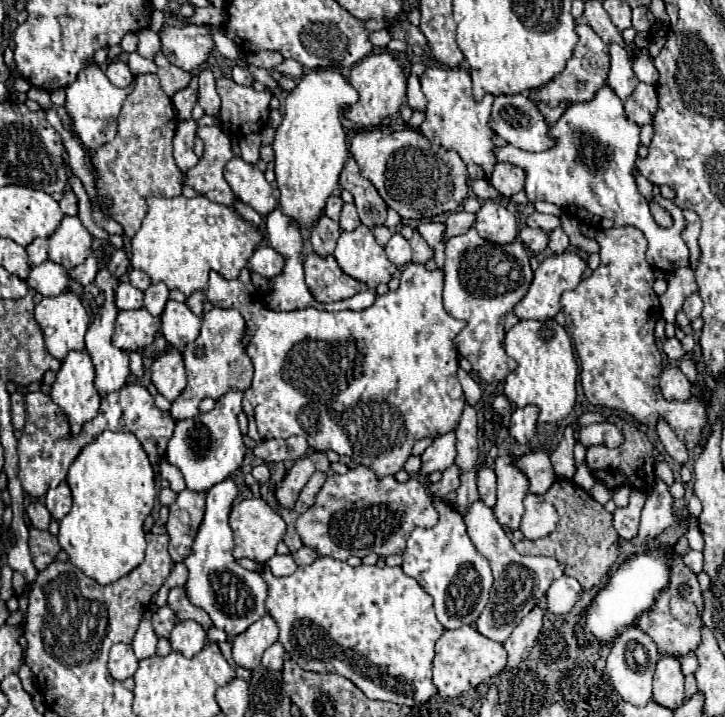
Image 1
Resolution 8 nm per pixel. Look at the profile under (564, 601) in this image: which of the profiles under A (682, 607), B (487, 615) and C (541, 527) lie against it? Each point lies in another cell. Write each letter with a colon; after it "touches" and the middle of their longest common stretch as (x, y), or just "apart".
A: apart
B: touches (551, 584)
C: apart

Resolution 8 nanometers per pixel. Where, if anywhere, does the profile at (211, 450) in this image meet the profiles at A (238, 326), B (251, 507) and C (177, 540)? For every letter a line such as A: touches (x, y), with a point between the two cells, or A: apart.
A: touches (228, 392)
B: apart
C: touches (196, 490)

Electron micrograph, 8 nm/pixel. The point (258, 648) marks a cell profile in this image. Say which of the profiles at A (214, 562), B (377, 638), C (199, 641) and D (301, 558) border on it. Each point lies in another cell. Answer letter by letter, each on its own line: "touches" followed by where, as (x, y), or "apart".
A: touches (249, 627)
B: touches (275, 624)
C: apart
D: apart

